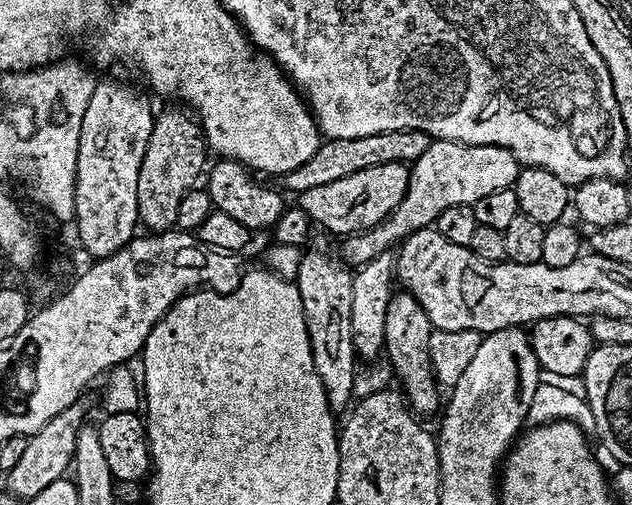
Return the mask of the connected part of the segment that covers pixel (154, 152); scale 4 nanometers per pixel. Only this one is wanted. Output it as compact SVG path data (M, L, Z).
M166 108L155 115L152 138L148 138L148 150L144 150L144 162L140 162L140 178L136 178L138 219L151 233L169 232L175 227L180 202L203 179L207 167L202 125L189 111L178 108Z

